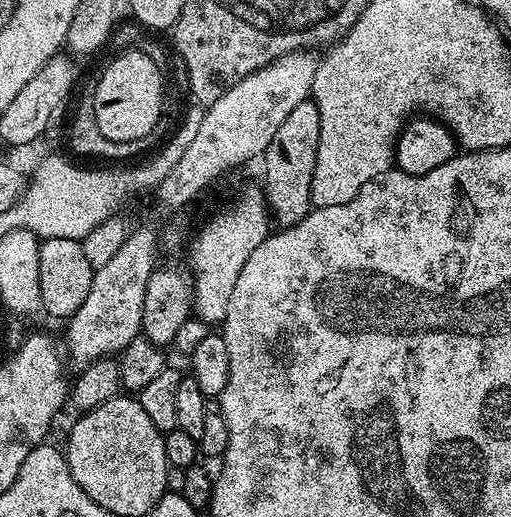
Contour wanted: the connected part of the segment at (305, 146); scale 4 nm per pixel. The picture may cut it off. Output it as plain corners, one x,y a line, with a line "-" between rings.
309,98
298,102
286,122
278,126
270,146
266,146
262,157
264,163
264,184
262,191
268,201
268,211
273,221
277,220
280,228
293,228
302,218
312,211
312,179
318,158
318,138
322,138
322,122
318,114
315,99

